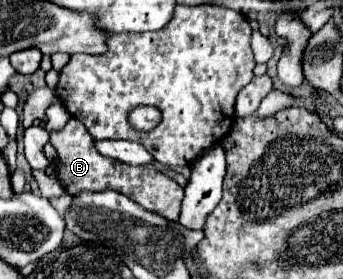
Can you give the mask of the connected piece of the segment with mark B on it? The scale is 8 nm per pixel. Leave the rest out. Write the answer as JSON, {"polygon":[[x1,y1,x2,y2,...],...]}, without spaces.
{"polygon":[[70,118,62,130,52,132,50,144,58,152,56,174,58,174,58,180,62,182,62,186,68,194,76,196,80,192,116,190,116,192,122,192,122,194,130,196,132,200,136,200,136,204,140,204,148,210,156,210,158,214,162,214,168,220,178,220,180,204,184,198,184,188,176,180,172,180,170,176,156,170,152,164,148,164,148,166,124,166,124,162,116,162,112,158,102,156,94,148,92,136,88,134,86,126,80,120]]}

